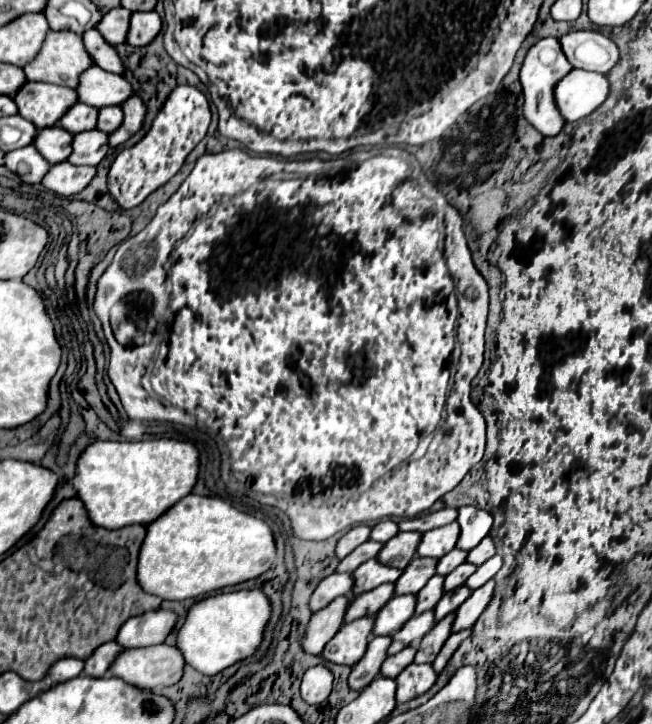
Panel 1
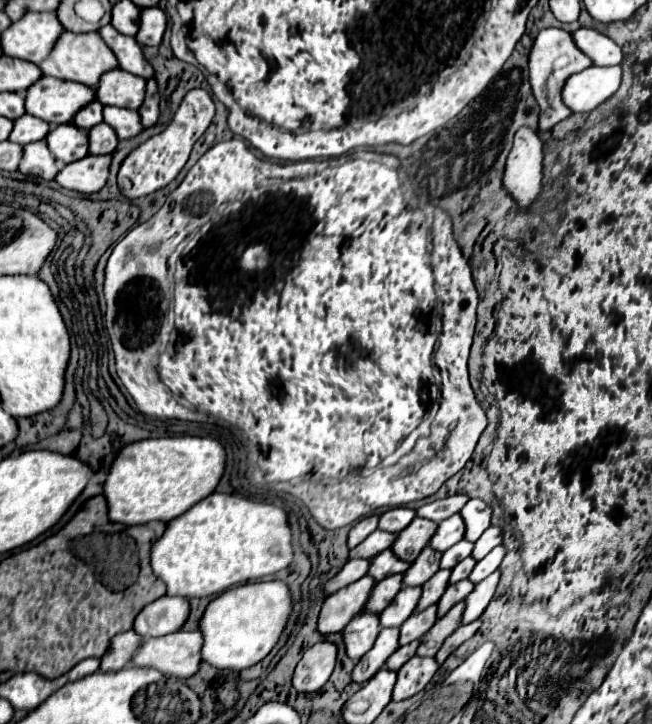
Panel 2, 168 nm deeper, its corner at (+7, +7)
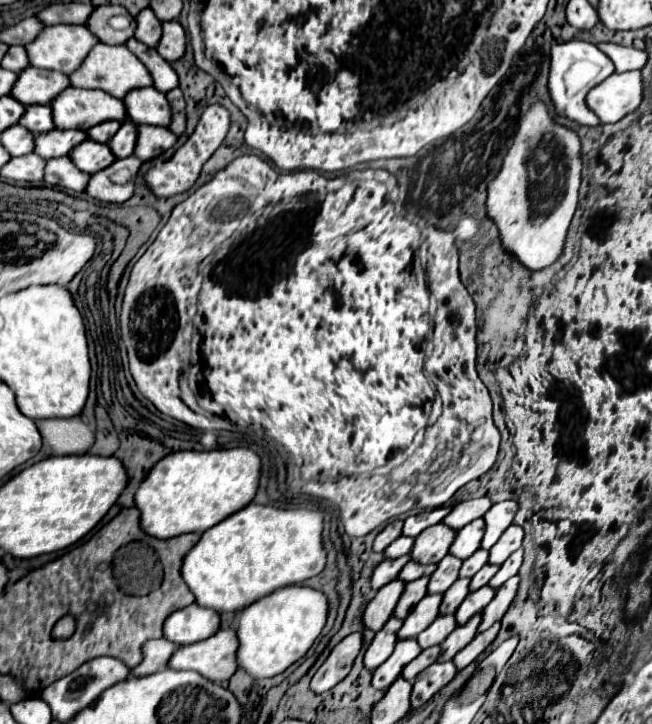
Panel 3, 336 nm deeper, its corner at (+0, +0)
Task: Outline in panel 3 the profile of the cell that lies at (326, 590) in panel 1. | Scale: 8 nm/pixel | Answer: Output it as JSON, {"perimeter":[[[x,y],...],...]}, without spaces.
{"perimeter":[[[407,554],[407,556],[401,556],[401,558],[395,558],[395,560],[383,560],[377,568],[375,568],[375,572],[373,572],[373,578],[371,578],[371,586],[375,588],[375,590],[379,590],[379,588],[383,588],[385,584],[389,584],[391,580],[395,580],[397,576],[399,576],[399,572],[401,572],[401,568],[407,564],[411,560],[411,556]]]}

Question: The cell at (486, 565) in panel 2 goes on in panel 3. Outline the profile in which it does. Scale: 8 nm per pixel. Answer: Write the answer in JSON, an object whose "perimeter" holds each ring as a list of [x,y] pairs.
{"perimeter":[[[523,548],[515,550],[515,554],[513,554],[507,562],[503,562],[503,564],[501,564],[501,570],[491,578],[491,582],[489,582],[489,584],[491,584],[491,586],[495,586],[495,588],[503,586],[511,576],[515,576],[515,574],[519,572],[521,562],[523,562]]]}

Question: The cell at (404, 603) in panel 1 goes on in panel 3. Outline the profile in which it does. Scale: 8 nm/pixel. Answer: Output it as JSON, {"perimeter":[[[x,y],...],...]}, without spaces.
{"perimeter":[[[427,594],[415,608],[413,614],[403,622],[403,628],[399,630],[399,640],[415,638],[419,636],[425,628],[429,628],[435,618],[439,616],[439,606],[441,606],[443,594]]]}

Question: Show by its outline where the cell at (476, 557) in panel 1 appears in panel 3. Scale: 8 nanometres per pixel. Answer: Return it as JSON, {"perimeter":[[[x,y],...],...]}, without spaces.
{"perimeter":[[[511,524],[503,532],[499,542],[489,550],[489,562],[491,564],[503,564],[517,548],[521,548],[521,542],[523,542],[523,528],[517,524]]]}

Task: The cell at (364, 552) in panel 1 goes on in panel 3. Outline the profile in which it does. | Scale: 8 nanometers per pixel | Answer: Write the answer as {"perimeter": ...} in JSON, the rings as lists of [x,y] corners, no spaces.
{"perimeter":[[[399,536],[399,538],[385,550],[385,556],[387,556],[387,558],[397,558],[397,556],[409,554],[411,548],[413,548],[413,538],[409,538],[409,536]]]}

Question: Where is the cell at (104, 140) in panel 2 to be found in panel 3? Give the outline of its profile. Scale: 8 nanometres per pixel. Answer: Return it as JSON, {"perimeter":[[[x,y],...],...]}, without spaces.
{"perimeter":[[[133,122],[121,124],[119,132],[109,140],[109,148],[117,158],[127,158],[133,154],[137,144],[137,126]]]}

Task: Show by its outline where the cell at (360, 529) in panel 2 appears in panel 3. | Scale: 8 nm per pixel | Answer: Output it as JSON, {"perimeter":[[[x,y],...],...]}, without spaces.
{"perimeter":[[[397,518],[397,520],[393,520],[391,524],[387,524],[385,530],[375,538],[373,550],[375,550],[375,552],[383,552],[393,540],[397,540],[397,538],[401,536],[401,532],[403,532],[403,520]]]}

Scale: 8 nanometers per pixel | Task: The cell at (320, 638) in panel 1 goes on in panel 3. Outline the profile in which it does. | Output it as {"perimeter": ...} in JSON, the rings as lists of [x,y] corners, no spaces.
{"perimeter":[[[393,580],[393,582],[389,582],[389,586],[383,586],[365,610],[365,616],[363,616],[365,628],[371,628],[375,632],[381,630],[385,626],[385,622],[393,616],[393,610],[397,606],[403,590],[405,590],[405,582],[401,582],[401,580]]]}

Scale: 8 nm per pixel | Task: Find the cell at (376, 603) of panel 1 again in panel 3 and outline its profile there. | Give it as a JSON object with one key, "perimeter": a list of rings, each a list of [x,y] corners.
{"perimeter":[[[423,576],[419,580],[407,582],[405,594],[401,596],[401,602],[397,604],[397,610],[395,610],[393,616],[405,620],[409,616],[409,612],[413,610],[413,606],[417,606],[417,602],[427,594],[427,584],[429,584],[429,576]]]}

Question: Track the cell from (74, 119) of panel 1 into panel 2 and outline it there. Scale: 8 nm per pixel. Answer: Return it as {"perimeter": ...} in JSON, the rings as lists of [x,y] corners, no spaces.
{"perimeter":[[[98,101],[88,103],[74,115],[74,125],[82,129],[90,129],[102,121],[102,105]]]}

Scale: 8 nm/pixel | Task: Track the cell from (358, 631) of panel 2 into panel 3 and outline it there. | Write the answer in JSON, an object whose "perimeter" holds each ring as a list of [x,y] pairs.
{"perimeter":[[[391,618],[391,620],[383,626],[383,630],[377,632],[377,636],[373,638],[371,646],[369,646],[367,652],[365,652],[365,668],[367,668],[367,670],[379,668],[379,666],[385,662],[385,658],[389,658],[389,656],[393,654],[395,642],[397,642],[397,632],[399,632],[401,624],[403,624],[403,622],[401,622],[399,618]]]}

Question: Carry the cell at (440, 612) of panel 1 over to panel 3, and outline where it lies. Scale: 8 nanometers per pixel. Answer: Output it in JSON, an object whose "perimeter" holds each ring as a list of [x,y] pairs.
{"perimeter":[[[483,586],[481,590],[471,592],[469,598],[465,598],[465,602],[461,604],[461,610],[457,610],[457,614],[455,614],[457,624],[465,624],[471,616],[483,612],[485,606],[487,606],[493,598],[495,598],[495,588],[491,588],[491,586]]]}

